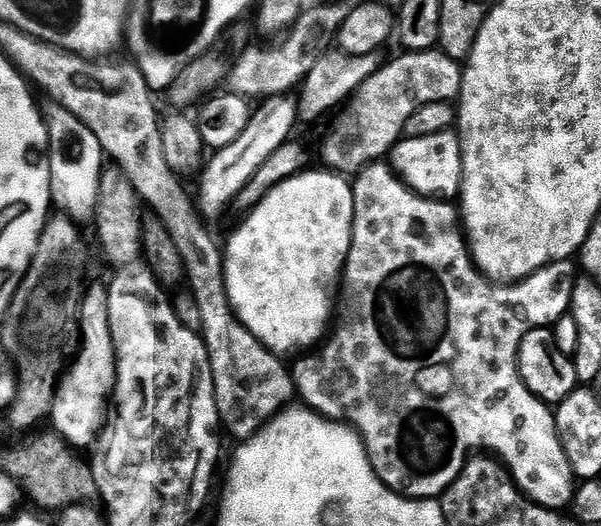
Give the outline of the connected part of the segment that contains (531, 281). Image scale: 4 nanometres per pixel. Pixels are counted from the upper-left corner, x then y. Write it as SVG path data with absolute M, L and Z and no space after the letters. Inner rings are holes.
M373 162L366 163L360 169L360 173L365 175L365 180L357 176L353 184L353 196L361 196L361 200L365 200L365 212L361 212L361 224L353 221L353 245L349 251L349 258L345 261L343 273L345 305L342 308L340 305L339 319L336 321L337 329L335 329L336 324L332 329L333 337L331 337L331 332L328 339L316 351L312 354L302 355L300 357L302 360L297 365L295 363L292 365L291 371L294 380L297 381L300 399L305 399L302 401L308 407L320 412L323 416L328 416L330 420L344 422L356 429L361 439L365 441L369 459L373 461L378 473L390 481L398 480L398 482L393 482L400 485L408 495L414 498L437 498L440 497L440 492L441 495L448 493L454 482L461 477L461 472L467 467L471 457L482 452L500 458L505 467L511 470L511 475L517 481L518 488L529 499L536 500L545 508L568 509L573 503L573 493L577 491L578 486L573 463L569 460L569 454L561 440L561 433L557 431L557 418L554 409L546 401L536 396L521 376L521 343L533 328L556 325L556 320L564 312L570 311L579 270L573 265L572 259L554 260L545 268L540 268L537 272L532 272L531 275L516 282L496 284L492 279L477 280L477 276L473 276L474 268L469 268L469 264L465 264L465 252L470 249L470 245L453 229L453 224L449 221L449 215L453 212L452 206L449 205L451 203L438 202L436 199L421 195L416 191L412 196L409 196L409 193L414 189L411 187L405 192L409 184L405 180L397 184L401 176L399 175L396 180L393 180L393 177L398 173L395 172L389 176L392 169L394 169L394 165L388 163L385 168L377 168L377 172L373 172ZM449 256L461 256L461 264L457 264L457 276L453 276L453 268L445 268L445 264L449 264ZM465 304L481 304L481 308L477 308L477 312L473 312L473 308L469 308L469 316L465 316Z

